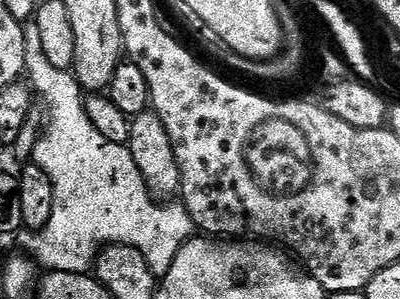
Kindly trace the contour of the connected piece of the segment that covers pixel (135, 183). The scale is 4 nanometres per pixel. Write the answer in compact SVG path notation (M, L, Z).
M35 22L24 23L23 33L25 76L47 107L47 130L43 140L35 144L33 160L51 176L53 214L39 232L18 233L17 241L23 247L20 249L30 254L36 265L43 266L51 252L50 244L55 244L55 257L45 266L47 272L90 273L104 248L124 244L142 254L156 278L162 277L173 266L181 246L196 235L191 215L182 203L163 203L152 196L130 147L109 142L89 122L89 114L83 109L85 93L74 71L66 72L51 61L43 45L43 32Z

